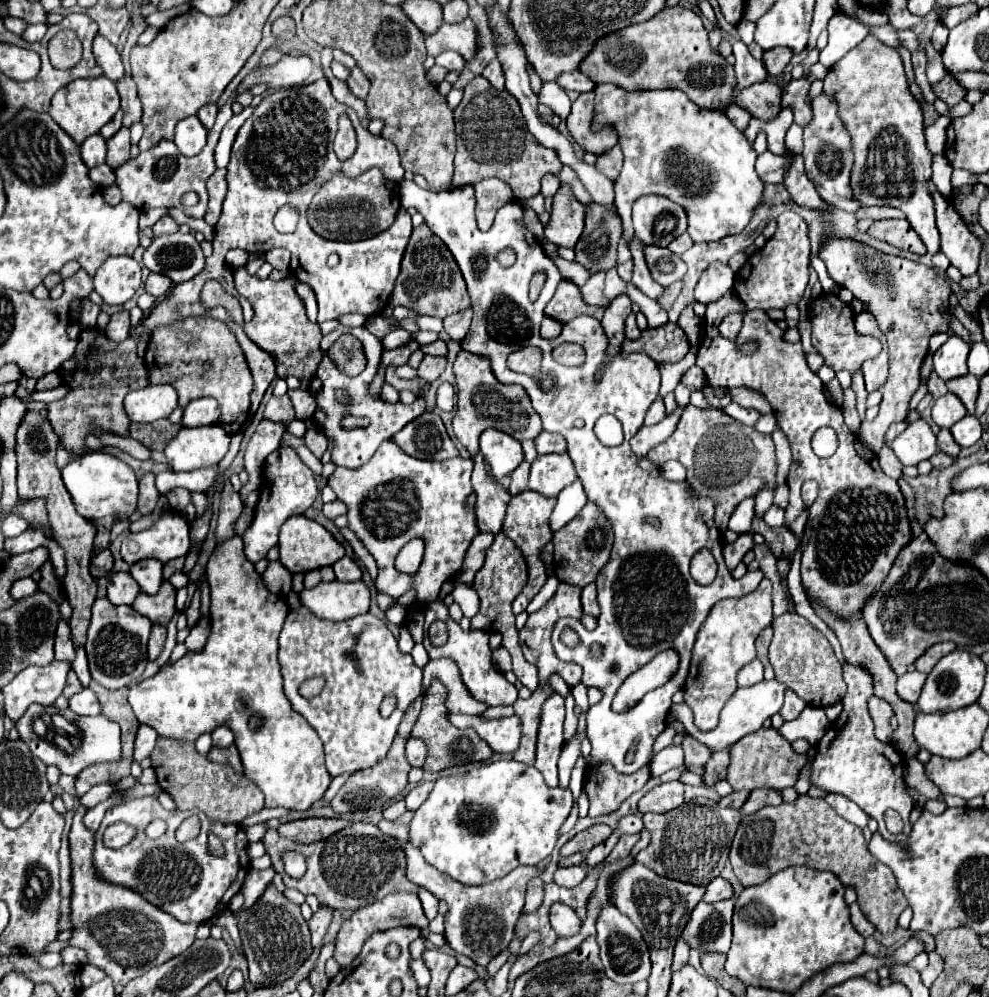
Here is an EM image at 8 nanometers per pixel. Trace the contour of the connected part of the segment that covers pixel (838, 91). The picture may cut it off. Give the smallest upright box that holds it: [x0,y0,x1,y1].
[823,35,939,255]

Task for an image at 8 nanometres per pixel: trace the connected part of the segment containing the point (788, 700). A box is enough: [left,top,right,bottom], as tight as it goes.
[781,689,805,721]

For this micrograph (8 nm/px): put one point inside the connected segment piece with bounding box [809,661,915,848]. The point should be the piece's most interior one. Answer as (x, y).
(849, 760)

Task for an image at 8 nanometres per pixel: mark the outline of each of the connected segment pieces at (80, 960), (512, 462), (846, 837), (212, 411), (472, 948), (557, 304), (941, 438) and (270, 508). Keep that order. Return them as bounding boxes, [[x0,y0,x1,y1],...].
[[61,946,88,965],[481,429,523,479],[729,795,907,935],[183,397,219,427],[405,843,539,967],[545,279,605,323],[937,429,961,457],[243,443,319,563]]

